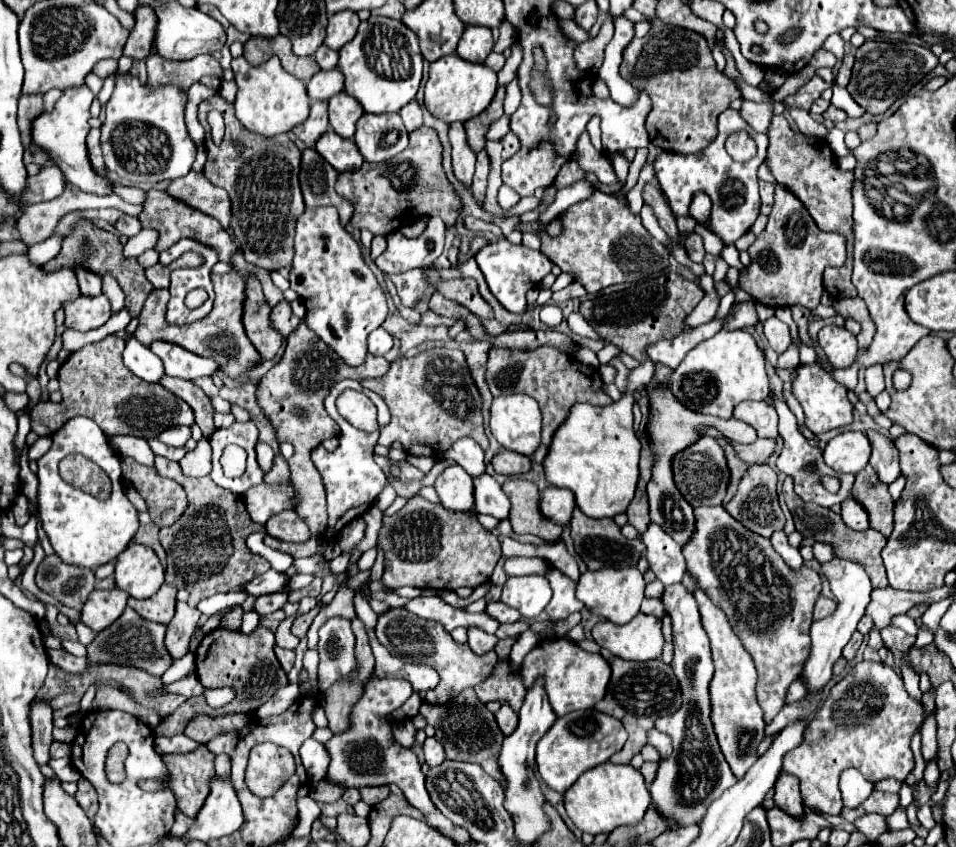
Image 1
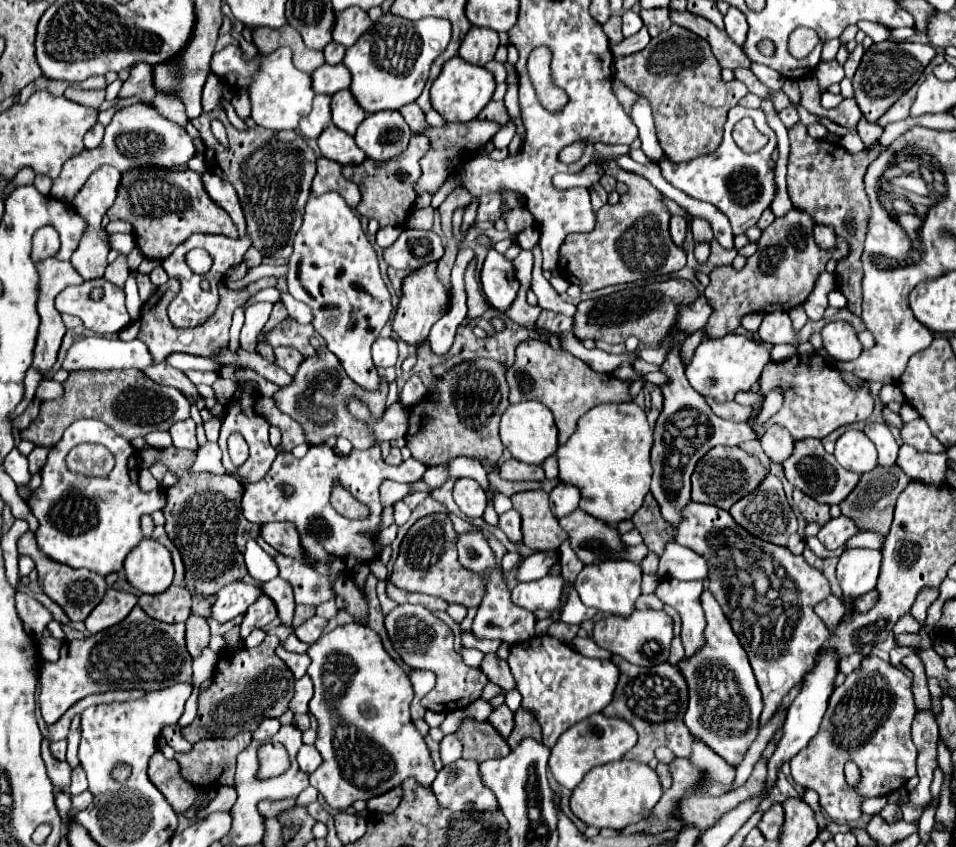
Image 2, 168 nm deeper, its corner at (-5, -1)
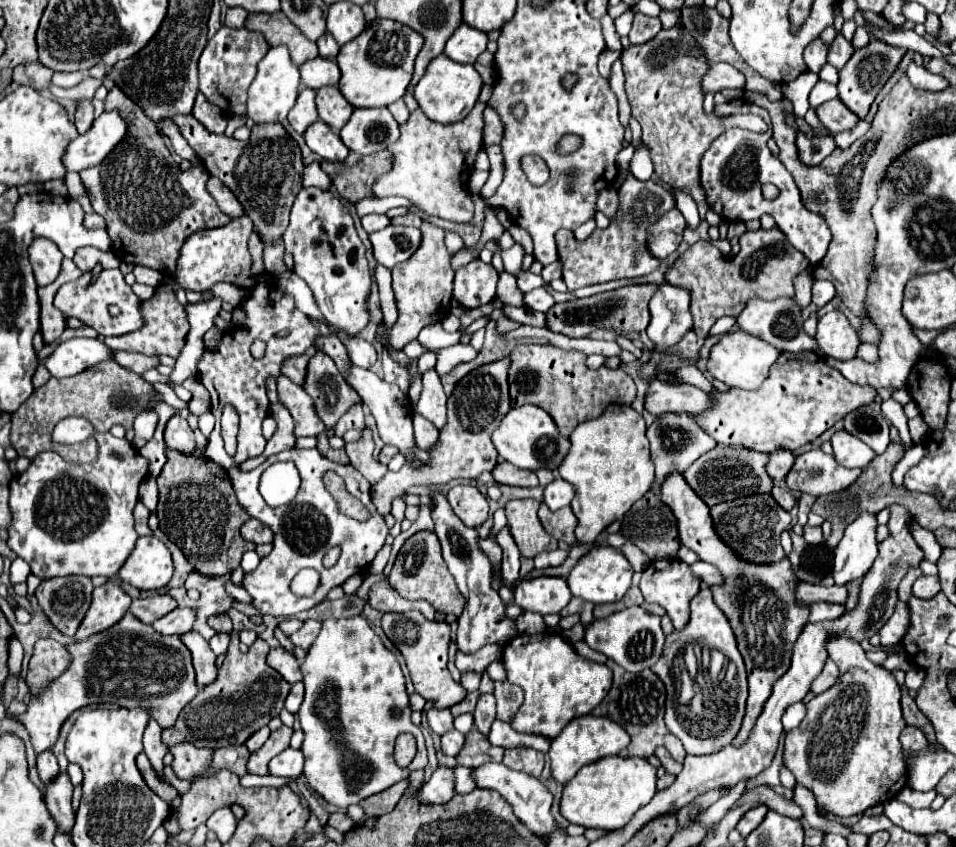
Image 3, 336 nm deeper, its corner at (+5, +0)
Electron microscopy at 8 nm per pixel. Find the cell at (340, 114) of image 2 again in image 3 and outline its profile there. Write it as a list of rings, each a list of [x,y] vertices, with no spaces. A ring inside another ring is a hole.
[[[324,86],[316,90],[316,106],[320,118],[338,134],[338,130],[348,122],[354,108],[346,102],[336,86]]]

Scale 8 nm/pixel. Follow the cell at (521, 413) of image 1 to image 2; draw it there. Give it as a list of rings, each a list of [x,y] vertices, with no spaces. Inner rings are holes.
[[[520,401],[516,405],[510,405],[500,421],[500,439],[518,461],[540,465],[558,449],[558,429],[554,425],[552,411],[540,401]]]

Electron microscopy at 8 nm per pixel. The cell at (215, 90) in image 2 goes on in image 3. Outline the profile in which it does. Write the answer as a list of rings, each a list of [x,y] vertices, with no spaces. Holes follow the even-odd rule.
[[[198,94],[196,104],[194,104],[194,110],[192,110],[192,116],[194,116],[200,124],[204,124],[206,130],[210,130],[210,132],[214,132],[214,134],[222,134],[222,132],[226,130],[226,124],[228,124],[224,112],[222,112],[218,106],[210,104],[210,102],[204,98],[204,94]]]

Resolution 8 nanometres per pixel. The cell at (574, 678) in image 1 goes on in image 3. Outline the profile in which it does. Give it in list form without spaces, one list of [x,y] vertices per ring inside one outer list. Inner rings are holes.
[[[520,634],[506,644],[502,660],[508,682],[524,690],[524,704],[512,722],[514,730],[524,734],[556,738],[572,718],[590,714],[612,688],[608,666],[584,660],[558,634]]]

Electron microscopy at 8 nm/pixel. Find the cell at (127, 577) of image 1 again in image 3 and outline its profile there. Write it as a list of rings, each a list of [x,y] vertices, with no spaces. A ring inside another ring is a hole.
[[[142,536],[118,576],[140,590],[158,590],[170,582],[172,570],[172,556],[166,544],[156,536]]]

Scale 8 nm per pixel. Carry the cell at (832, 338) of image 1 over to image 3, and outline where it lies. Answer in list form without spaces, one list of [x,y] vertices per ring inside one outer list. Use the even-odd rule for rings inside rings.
[[[838,310],[828,312],[820,318],[816,340],[828,356],[838,360],[854,358],[860,344],[856,330],[848,322],[848,318]]]

